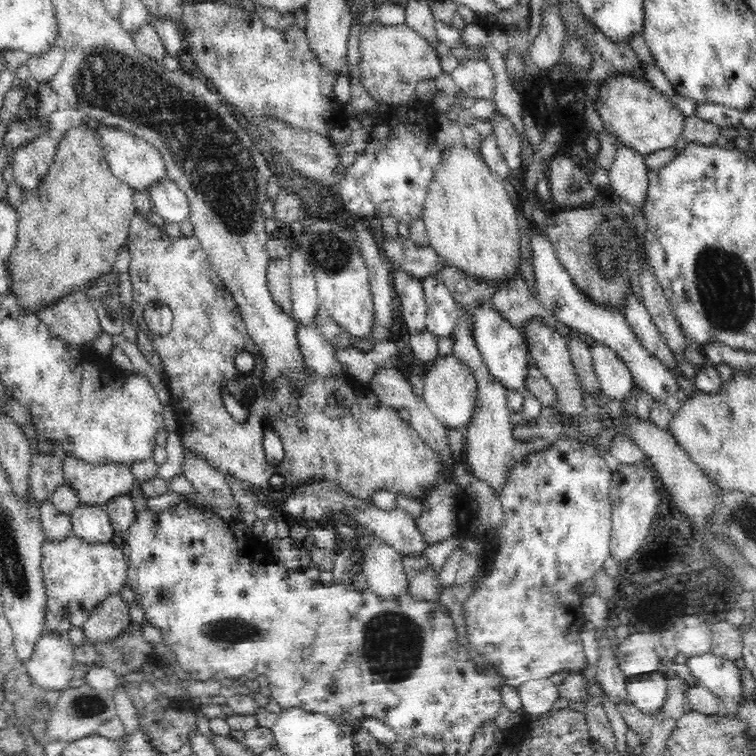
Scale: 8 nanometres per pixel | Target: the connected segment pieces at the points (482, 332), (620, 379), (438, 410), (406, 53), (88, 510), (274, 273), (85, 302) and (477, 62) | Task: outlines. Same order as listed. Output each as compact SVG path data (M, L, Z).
M483 303L476 307L473 333L490 375L507 390L528 393L526 376L528 376L528 369L533 363L523 331L514 328L510 322L500 318L487 303Z
M596 344L591 348L594 368L604 396L618 405L626 402L634 382L628 365L605 344Z
M454 355L438 357L428 367L424 378L425 400L431 413L447 428L467 428L476 406L477 383L474 376Z
M407 24L399 27L376 26L365 34L360 34L361 59L359 72L363 87L369 95L377 100L384 107L391 109L408 103L416 93L416 84L421 80L435 79L442 74L441 59L436 55L433 40L422 36L418 31L410 28Z
M77 506L68 514L72 518L73 534L89 543L110 543L116 534L105 507Z
M278 259L270 260L268 266L268 282L269 290L282 311L291 313L293 310L293 301L291 300L291 268L290 260Z
M75 291L62 297L38 308L36 315L50 332L87 351L96 336L103 332L97 311L85 291Z
M458 58L458 66L449 74L460 92L474 98L493 98L494 73L481 58Z

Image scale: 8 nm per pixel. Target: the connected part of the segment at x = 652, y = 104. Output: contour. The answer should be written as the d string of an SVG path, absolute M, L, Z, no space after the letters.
M618 75L601 81L594 106L604 128L644 156L675 146L678 136L683 134L686 118L682 112L650 83L628 75Z

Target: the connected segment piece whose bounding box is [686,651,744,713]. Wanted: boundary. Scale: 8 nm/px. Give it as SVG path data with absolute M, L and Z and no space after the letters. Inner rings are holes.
M710 651L699 657L688 657L686 664L698 685L709 688L720 697L729 713L735 713L741 707L744 700L741 668L734 661L720 658Z

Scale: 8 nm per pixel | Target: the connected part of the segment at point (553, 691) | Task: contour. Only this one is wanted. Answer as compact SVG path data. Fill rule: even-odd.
M550 679L529 680L517 687L526 717L543 716L560 698L558 687Z

